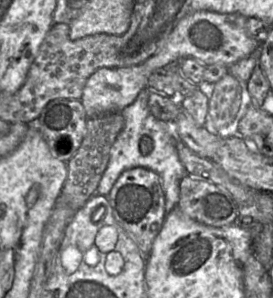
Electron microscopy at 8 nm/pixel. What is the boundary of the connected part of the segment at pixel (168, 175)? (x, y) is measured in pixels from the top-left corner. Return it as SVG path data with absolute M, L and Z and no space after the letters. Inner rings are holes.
M149 87L143 89L136 100L121 111L124 127L112 145L109 162L96 193L107 196L124 171L135 167L144 167L156 172L161 177L165 194L165 209L169 213L177 207L180 183L187 172L178 155L176 141L180 141L180 139L174 131L174 124L157 119L149 109L148 102L151 91L153 90ZM143 137L149 137L152 140L151 150L147 154L140 151L140 142Z

